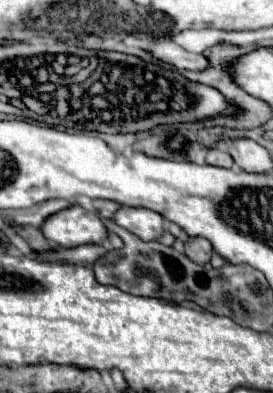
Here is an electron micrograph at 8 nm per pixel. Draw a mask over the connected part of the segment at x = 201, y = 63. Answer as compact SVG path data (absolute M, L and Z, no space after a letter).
M160 39L158 43L154 43L152 47L148 47L148 51L162 63L176 67L178 71L182 69L192 69L192 71L202 71L208 67L208 61L200 55L200 53L190 53L186 49L182 49L180 45L176 45L170 39Z

